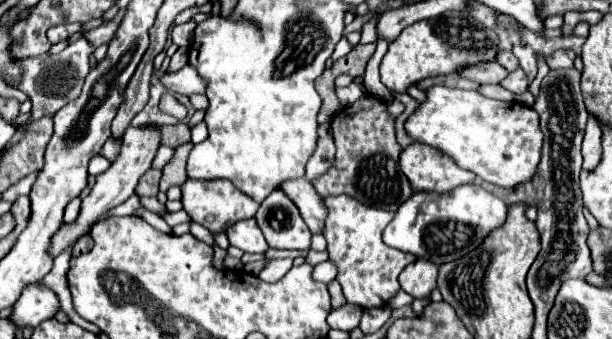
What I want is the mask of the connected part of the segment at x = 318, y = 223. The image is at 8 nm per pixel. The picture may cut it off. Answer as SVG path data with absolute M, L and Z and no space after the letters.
M303 176L303 178L281 182L279 190L299 208L301 218L305 220L309 230L311 232L321 232L323 216L325 216L327 210L323 208L323 198L319 198L313 184Z

